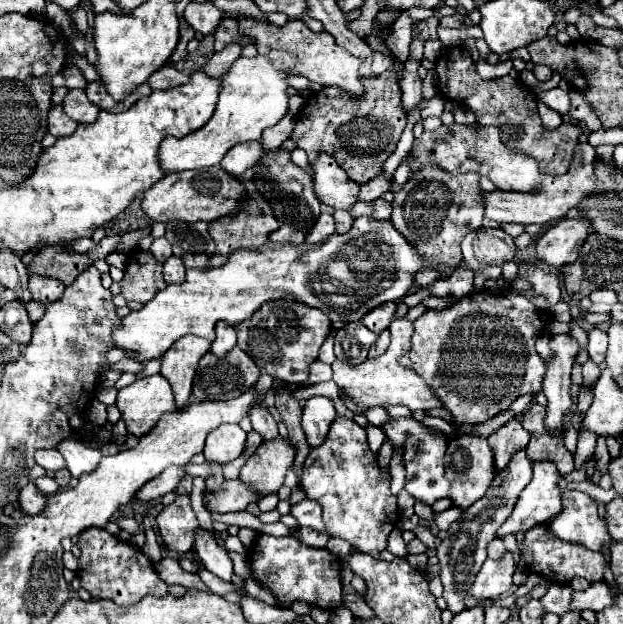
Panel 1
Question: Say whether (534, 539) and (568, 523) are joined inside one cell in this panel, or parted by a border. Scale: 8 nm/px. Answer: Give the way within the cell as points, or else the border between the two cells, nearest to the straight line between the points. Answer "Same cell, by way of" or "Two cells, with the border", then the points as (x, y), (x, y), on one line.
Two cells, with the border (550, 525), (551, 530), (558, 536), (558, 539), (570, 542), (571, 544), (579, 544), (579, 546), (593, 552), (602, 553)

